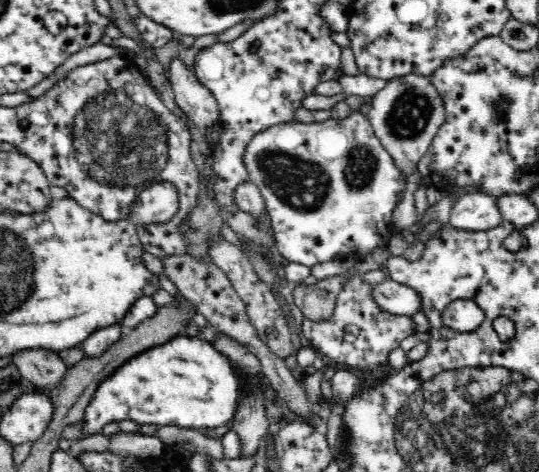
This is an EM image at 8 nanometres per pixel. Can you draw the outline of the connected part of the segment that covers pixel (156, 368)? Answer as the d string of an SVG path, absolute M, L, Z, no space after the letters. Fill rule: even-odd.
M183 333L174 336L163 345L146 349L143 353L127 360L96 389L93 401L85 409L85 435L101 434L103 426L123 420L135 421L142 425L175 426L195 430L213 430L227 426L235 419L241 398L247 393L250 379L232 365L232 361L215 349L213 344L196 336Z

